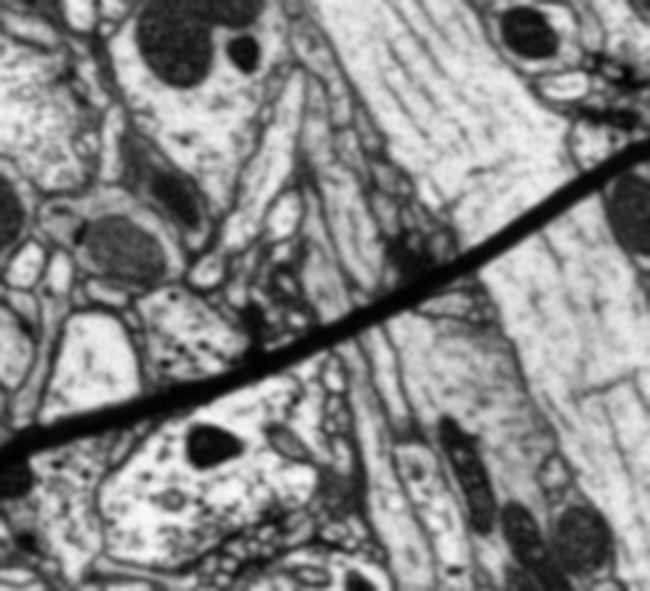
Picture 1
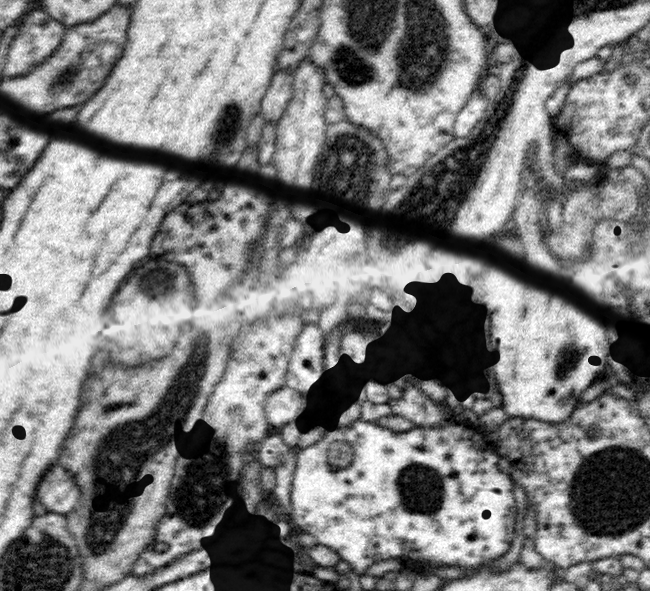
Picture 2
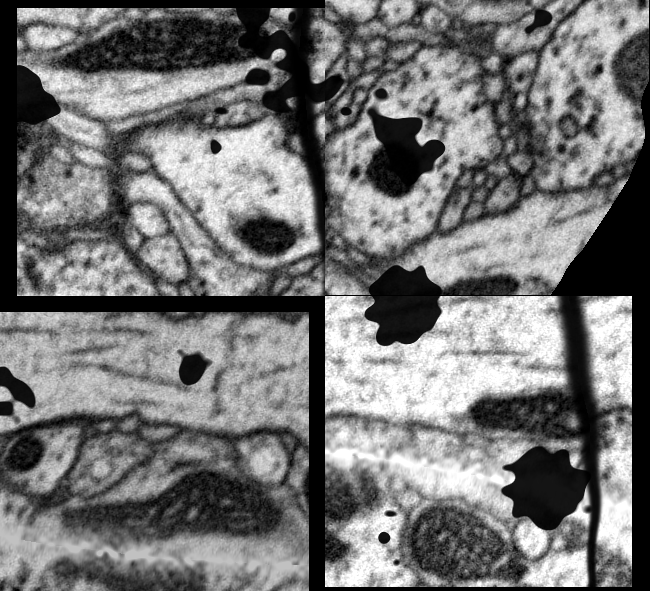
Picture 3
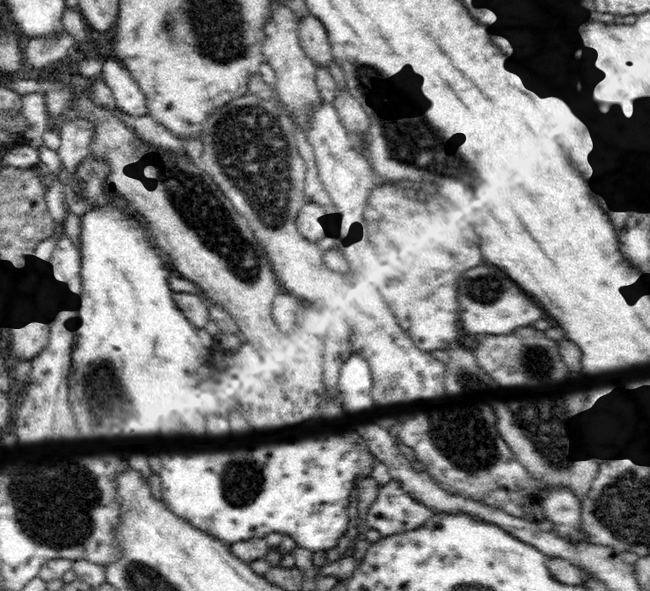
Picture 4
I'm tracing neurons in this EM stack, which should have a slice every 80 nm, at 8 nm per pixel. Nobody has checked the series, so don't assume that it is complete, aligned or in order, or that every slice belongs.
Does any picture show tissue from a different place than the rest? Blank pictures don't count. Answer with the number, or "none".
none

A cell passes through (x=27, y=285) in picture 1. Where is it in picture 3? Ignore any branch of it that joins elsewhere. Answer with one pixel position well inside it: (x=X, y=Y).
(x=150, y=222)

